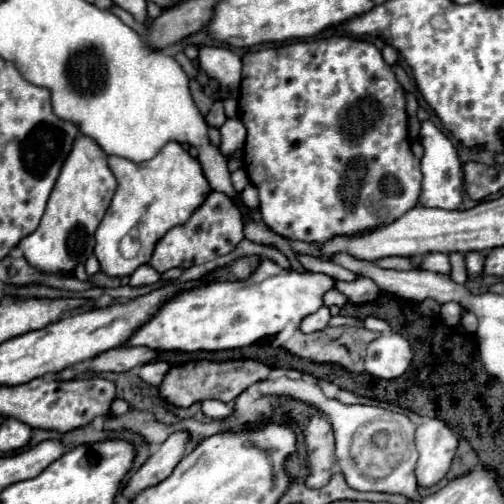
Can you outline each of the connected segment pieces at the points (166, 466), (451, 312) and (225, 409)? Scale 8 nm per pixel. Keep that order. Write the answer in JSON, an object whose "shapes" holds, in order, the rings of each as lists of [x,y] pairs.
{"shapes":[[[[172,433],[160,447],[156,447],[156,451],[148,457],[148,461],[128,479],[122,495],[132,497],[148,487],[162,483],[184,457],[188,441],[190,439],[186,433]]],[[[444,303],[442,311],[440,311],[440,317],[442,317],[442,321],[446,325],[454,327],[458,323],[458,319],[460,319],[460,311],[462,311],[460,305],[456,305],[456,303]]],[[[216,399],[204,401],[202,411],[208,419],[226,419],[226,417],[232,415],[232,407],[228,403],[222,403],[222,401],[216,401]]]]}

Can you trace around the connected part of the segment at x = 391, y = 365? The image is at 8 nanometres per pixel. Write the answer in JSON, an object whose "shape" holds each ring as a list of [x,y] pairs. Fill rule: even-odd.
{"shape":[[[382,333],[366,347],[364,371],[378,379],[396,379],[406,373],[410,363],[410,343],[398,333]]]}

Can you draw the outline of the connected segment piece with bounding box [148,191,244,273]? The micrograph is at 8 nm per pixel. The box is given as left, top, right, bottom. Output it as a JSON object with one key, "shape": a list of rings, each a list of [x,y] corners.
{"shape":[[[212,191],[206,199],[206,203],[194,211],[194,215],[190,217],[190,221],[186,225],[174,227],[170,229],[158,243],[156,249],[152,253],[152,259],[148,261],[148,265],[152,265],[158,273],[166,273],[172,267],[192,267],[192,265],[200,265],[206,261],[212,261],[220,255],[230,253],[242,239],[244,221],[242,221],[242,213],[238,211],[238,207],[234,205],[234,201],[230,201],[230,197],[224,197],[222,193]]]}

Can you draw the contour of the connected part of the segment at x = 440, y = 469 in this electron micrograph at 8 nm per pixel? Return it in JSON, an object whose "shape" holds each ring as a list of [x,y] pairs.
{"shape":[[[430,419],[416,429],[416,449],[420,457],[414,473],[420,487],[432,487],[440,483],[450,469],[456,447],[456,433],[440,419]]]}

